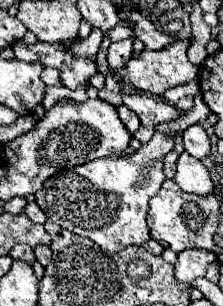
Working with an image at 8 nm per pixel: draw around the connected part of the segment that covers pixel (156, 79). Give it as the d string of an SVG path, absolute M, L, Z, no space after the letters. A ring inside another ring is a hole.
M175 41L161 51L143 49L133 61L125 65L129 83L153 95L163 95L167 89L195 81L199 67L187 59L189 41Z

